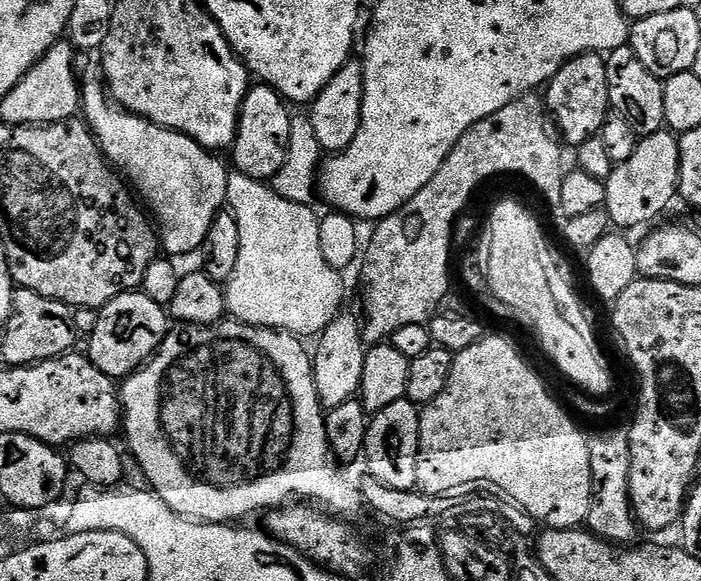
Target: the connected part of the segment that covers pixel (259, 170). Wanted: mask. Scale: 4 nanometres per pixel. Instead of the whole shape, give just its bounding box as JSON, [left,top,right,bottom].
[230,84,292,180]

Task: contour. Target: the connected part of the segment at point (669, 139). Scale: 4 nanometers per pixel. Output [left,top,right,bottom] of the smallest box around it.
[604,130,680,228]

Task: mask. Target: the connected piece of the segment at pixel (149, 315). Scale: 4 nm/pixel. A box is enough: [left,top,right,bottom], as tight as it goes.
[86,290,170,382]

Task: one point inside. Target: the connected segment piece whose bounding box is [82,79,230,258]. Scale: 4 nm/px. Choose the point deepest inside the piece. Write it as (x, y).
(185, 187)

